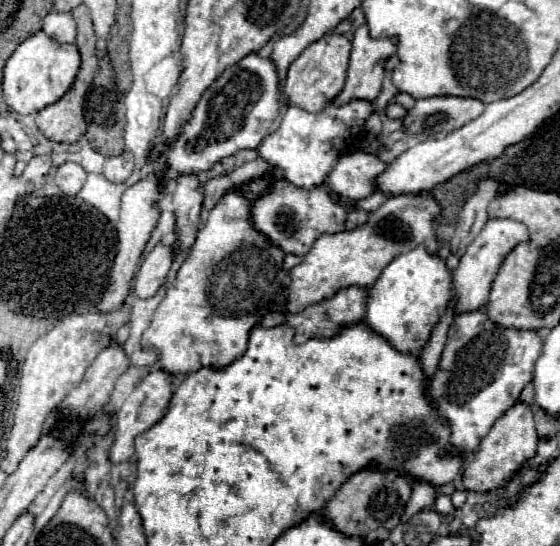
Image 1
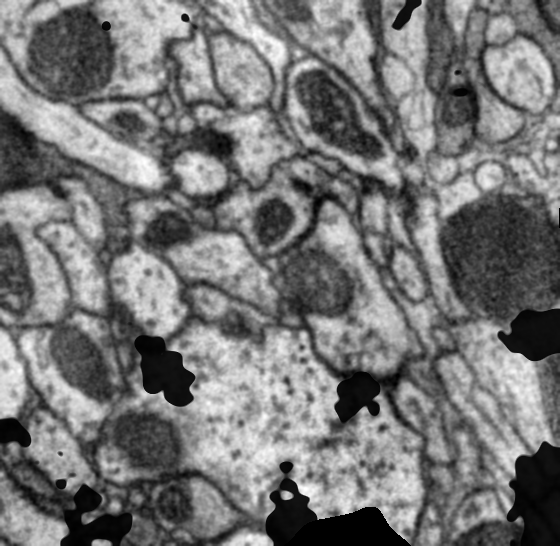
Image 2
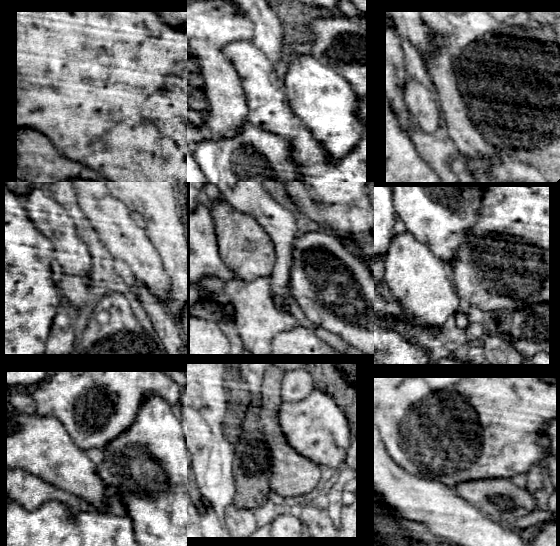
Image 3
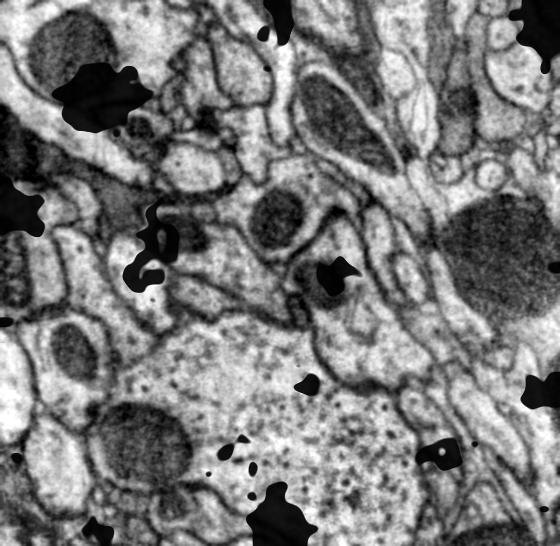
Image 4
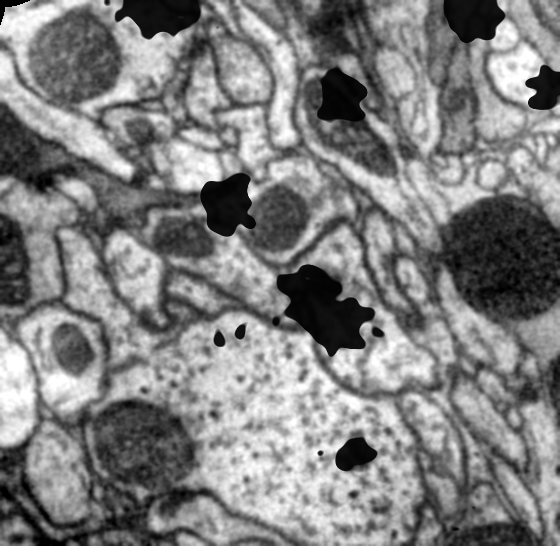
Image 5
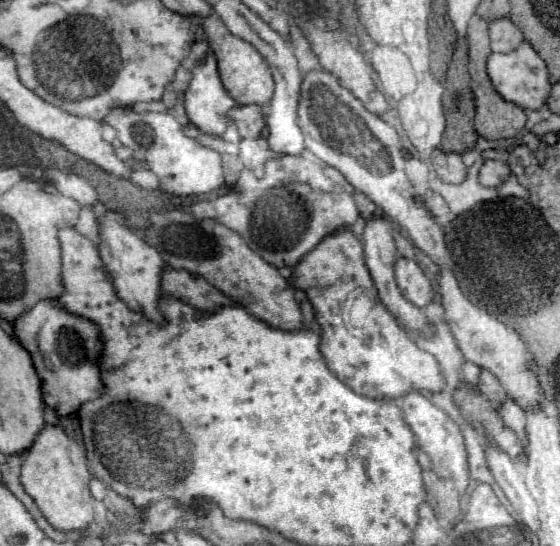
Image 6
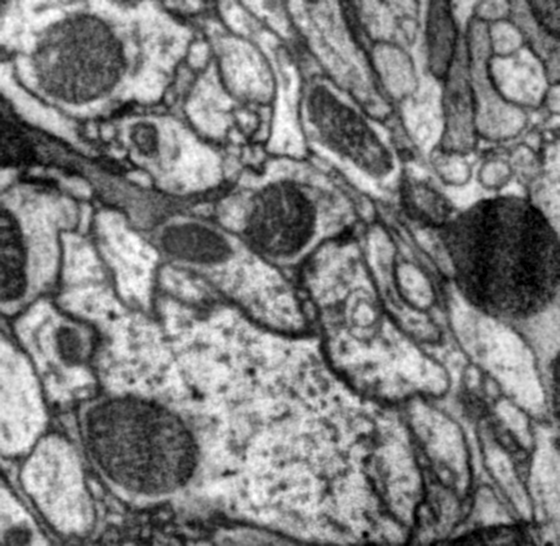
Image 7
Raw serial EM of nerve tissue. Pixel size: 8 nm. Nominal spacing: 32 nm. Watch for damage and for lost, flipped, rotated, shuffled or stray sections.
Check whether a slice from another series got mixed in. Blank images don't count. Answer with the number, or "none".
none

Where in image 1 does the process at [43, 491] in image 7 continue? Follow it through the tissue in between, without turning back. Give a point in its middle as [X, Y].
[512, 440]

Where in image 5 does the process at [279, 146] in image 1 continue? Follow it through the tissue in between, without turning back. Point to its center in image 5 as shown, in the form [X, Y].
[255, 150]

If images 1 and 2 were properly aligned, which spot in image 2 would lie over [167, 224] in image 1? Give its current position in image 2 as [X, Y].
[392, 224]

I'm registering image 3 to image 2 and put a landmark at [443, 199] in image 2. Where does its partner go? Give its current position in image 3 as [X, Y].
[455, 29]

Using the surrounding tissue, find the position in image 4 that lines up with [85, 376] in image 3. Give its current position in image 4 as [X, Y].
[265, 187]

